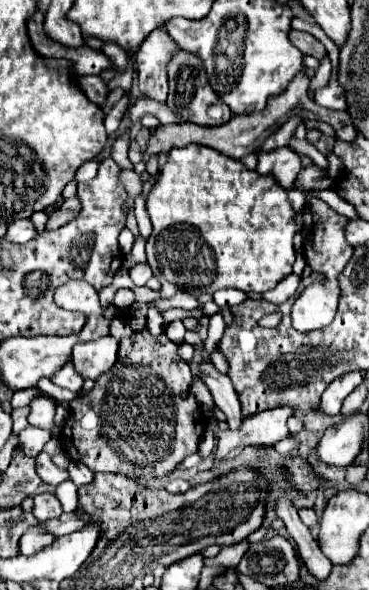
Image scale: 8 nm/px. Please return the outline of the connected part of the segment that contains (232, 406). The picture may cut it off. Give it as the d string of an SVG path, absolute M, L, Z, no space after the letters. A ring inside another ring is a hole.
M202 361L200 371L202 371L200 373L202 381L208 385L208 389L210 389L212 397L214 397L214 403L224 411L228 427L230 429L240 429L244 417L242 417L242 411L240 411L238 395L236 395L232 383L230 383L230 377L220 375L210 361Z

